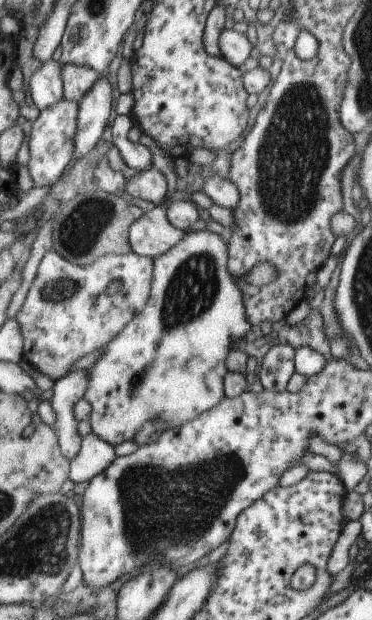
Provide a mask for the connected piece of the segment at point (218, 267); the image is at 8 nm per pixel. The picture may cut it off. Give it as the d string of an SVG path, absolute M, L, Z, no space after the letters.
M190 229L177 245L154 258L147 304L104 346L105 352L88 370L90 381L84 397L92 404L93 418L88 420L95 436L117 446L125 440L132 440L148 422L160 421L169 429L175 428L223 400L224 378L229 372L227 355L238 340L247 336L251 327L240 282L228 271L228 244L222 236L210 230Z

